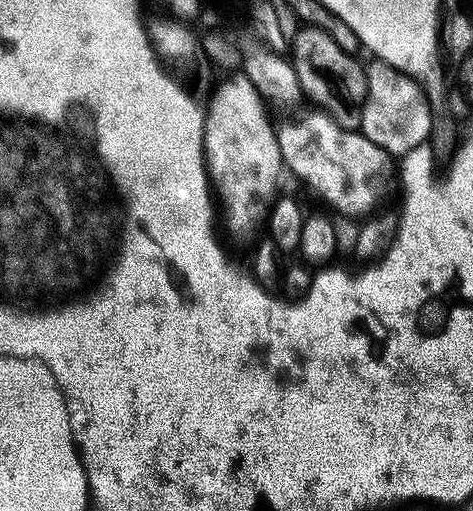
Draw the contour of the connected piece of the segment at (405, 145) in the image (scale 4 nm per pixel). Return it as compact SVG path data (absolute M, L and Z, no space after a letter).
M374 60L371 63L366 66L368 92L366 102L362 105L361 134L388 155L397 156L397 154L410 153L413 155L419 149L417 146L421 142L423 145L429 136L431 117L426 99L427 93L416 80L392 68L387 62Z

